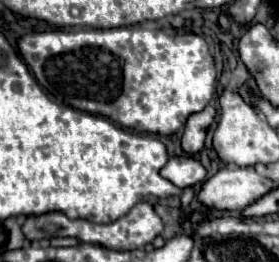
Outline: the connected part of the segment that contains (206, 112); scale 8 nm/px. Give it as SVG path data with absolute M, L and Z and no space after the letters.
M207 105L201 113L189 115L189 121L187 121L183 137L181 137L181 147L187 155L195 155L203 149L207 129L213 123L213 119L215 119L215 109L211 105Z

